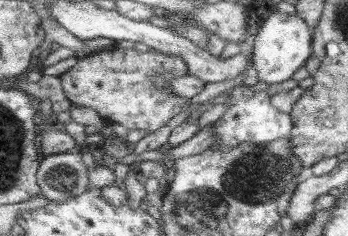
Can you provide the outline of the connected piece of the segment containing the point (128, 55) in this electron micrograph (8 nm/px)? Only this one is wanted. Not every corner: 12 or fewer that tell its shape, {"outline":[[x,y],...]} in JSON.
{"outline":[[154,48],[79,58],[60,78],[71,102],[151,133],[195,106],[153,78],[189,79]]}

